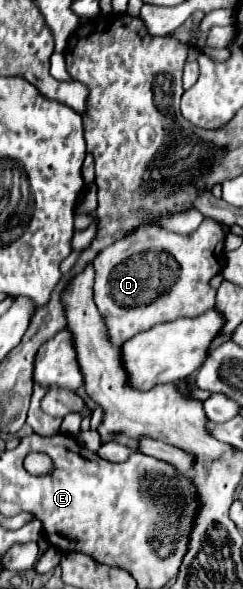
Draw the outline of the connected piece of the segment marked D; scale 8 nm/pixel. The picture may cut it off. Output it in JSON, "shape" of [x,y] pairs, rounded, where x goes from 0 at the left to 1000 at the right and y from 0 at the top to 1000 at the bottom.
{"shape":[[[840,372],[790,399],[733,399],[634,382],[576,382],[551,392],[494,402],[486,409],[469,409],[453,419],[420,423],[387,440],[387,511],[403,518],[412,535],[428,538],[453,582],[494,589],[519,576],[650,548],[716,545],[741,538],[815,538],[864,528],[889,514],[889,491],[864,484],[864,477],[914,460],[922,447],[922,396],[905,382],[872,372]]]}

